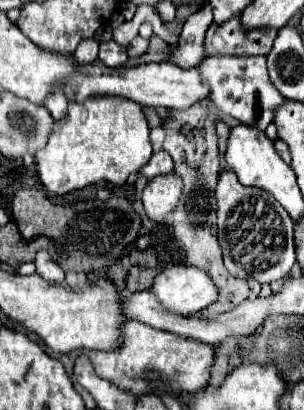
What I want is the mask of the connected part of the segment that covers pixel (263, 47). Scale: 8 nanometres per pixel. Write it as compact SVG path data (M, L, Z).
M237 16L225 24L211 24L205 34L205 54L209 56L267 56L277 30L249 30L249 34L241 34L241 26L237 26Z

